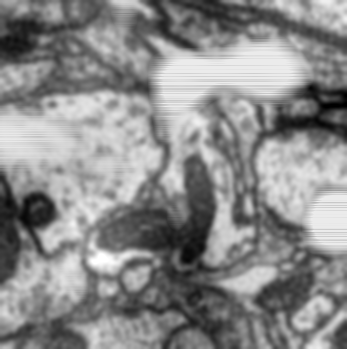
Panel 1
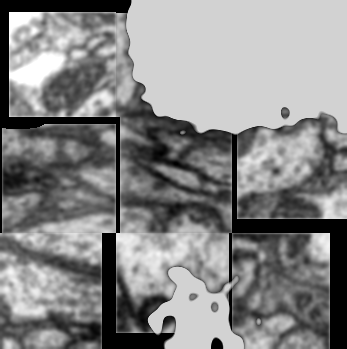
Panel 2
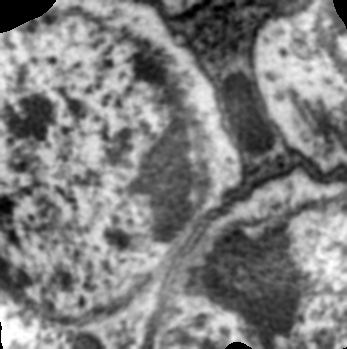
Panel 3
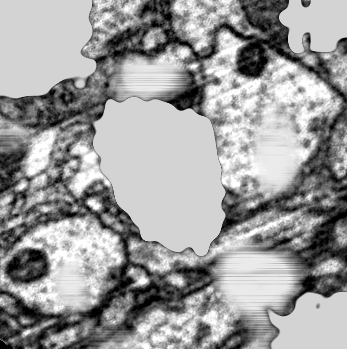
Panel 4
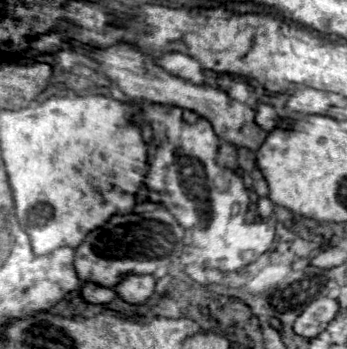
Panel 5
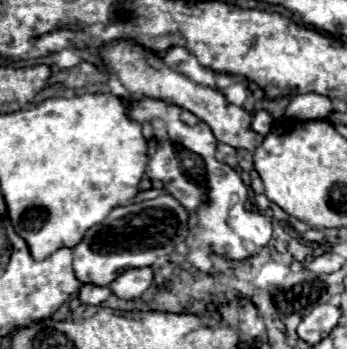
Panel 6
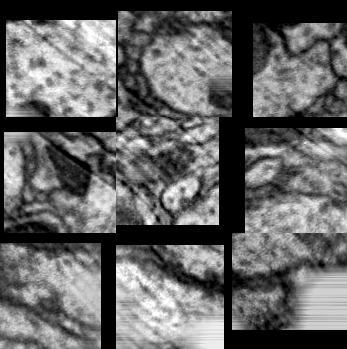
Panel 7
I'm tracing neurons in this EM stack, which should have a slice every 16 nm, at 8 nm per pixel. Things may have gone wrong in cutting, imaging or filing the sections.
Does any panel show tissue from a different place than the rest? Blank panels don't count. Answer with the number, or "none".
3

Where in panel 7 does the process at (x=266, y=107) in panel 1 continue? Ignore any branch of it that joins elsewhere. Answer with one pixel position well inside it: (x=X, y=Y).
(x=148, y=24)

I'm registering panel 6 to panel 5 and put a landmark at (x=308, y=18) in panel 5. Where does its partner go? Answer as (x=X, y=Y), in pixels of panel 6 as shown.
(x=320, y=20)

